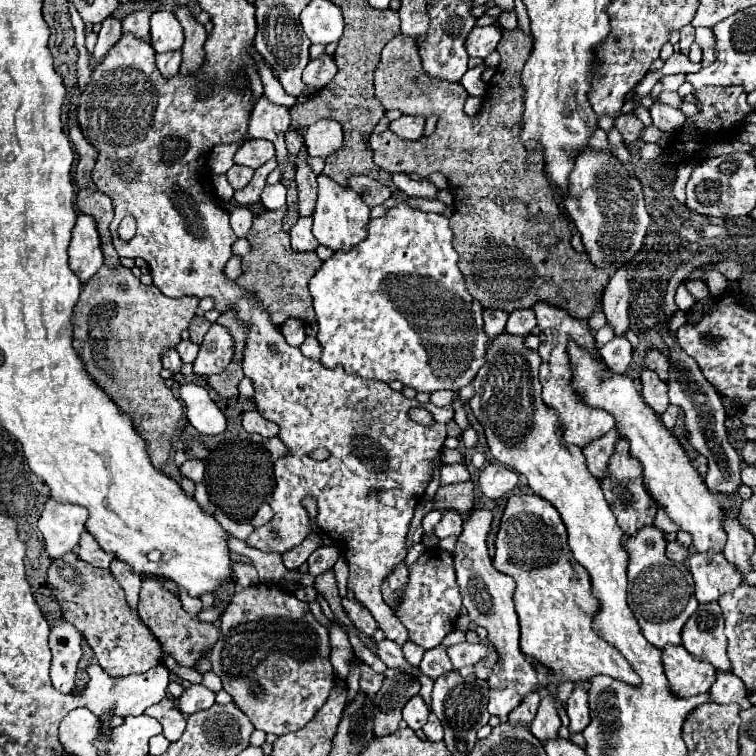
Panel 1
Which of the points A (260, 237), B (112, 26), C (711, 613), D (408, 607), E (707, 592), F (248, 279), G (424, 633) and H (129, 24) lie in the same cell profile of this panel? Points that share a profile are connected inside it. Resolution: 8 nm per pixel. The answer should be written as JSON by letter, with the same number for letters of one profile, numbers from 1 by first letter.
{"A":1,"B":2,"C":3,"D":4,"E":5,"F":1,"G":4,"H":6}

